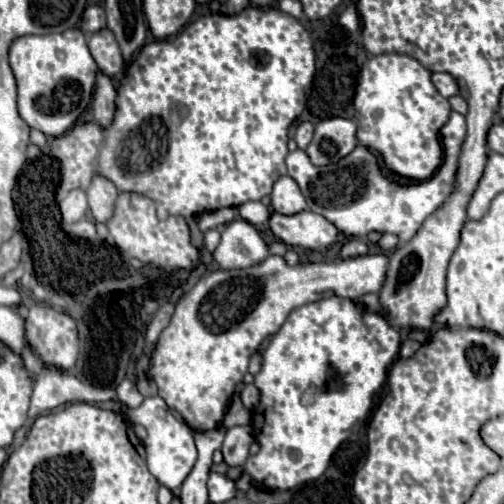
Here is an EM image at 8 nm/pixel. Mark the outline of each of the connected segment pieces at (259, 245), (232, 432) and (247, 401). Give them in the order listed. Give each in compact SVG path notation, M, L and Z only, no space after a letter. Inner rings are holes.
M232 220L222 232L222 240L214 250L214 260L224 270L242 270L260 264L268 256L268 246L260 238L258 230L246 220Z
M234 426L226 432L226 438L222 442L222 454L224 462L228 466L244 466L248 458L248 446L252 444L254 436L250 426Z
M246 384L244 390L242 390L242 402L244 402L244 406L246 408L254 408L258 404L258 400L260 400L258 388L254 384Z

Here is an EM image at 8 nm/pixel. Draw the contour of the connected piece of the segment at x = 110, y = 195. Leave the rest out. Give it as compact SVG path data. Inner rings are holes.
M94 176L86 196L88 196L88 206L94 222L106 224L114 214L114 204L118 198L118 190L114 188L114 184L110 184L102 176Z

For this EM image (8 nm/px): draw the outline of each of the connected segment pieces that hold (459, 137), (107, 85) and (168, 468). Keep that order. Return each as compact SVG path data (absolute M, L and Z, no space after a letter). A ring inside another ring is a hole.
M452 110L448 122L440 128L440 136L444 146L444 160L432 178L422 180L418 184L416 182L402 184L398 180L392 180L388 174L380 172L382 166L378 156L362 144L358 144L348 156L344 156L336 164L328 164L328 166L314 166L308 154L296 148L286 156L286 166L288 166L288 174L298 182L308 202L308 208L312 212L326 216L346 236L366 238L370 232L380 232L380 234L390 232L396 234L402 242L408 242L420 230L424 220L430 214L434 214L444 204L444 200L454 192L458 156L462 142L466 138L464 116Z
M96 72L96 86L94 86L94 96L92 96L92 108L94 108L94 122L98 124L110 124L114 116L114 96L116 88L110 76L104 72Z
M160 396L146 398L138 408L130 408L126 412L126 418L130 418L134 424L142 424L148 430L144 448L146 448L148 470L154 474L154 478L170 490L180 488L180 484L190 474L190 470L196 462L196 456L198 456L190 428L172 416L172 412L168 410L166 402Z

